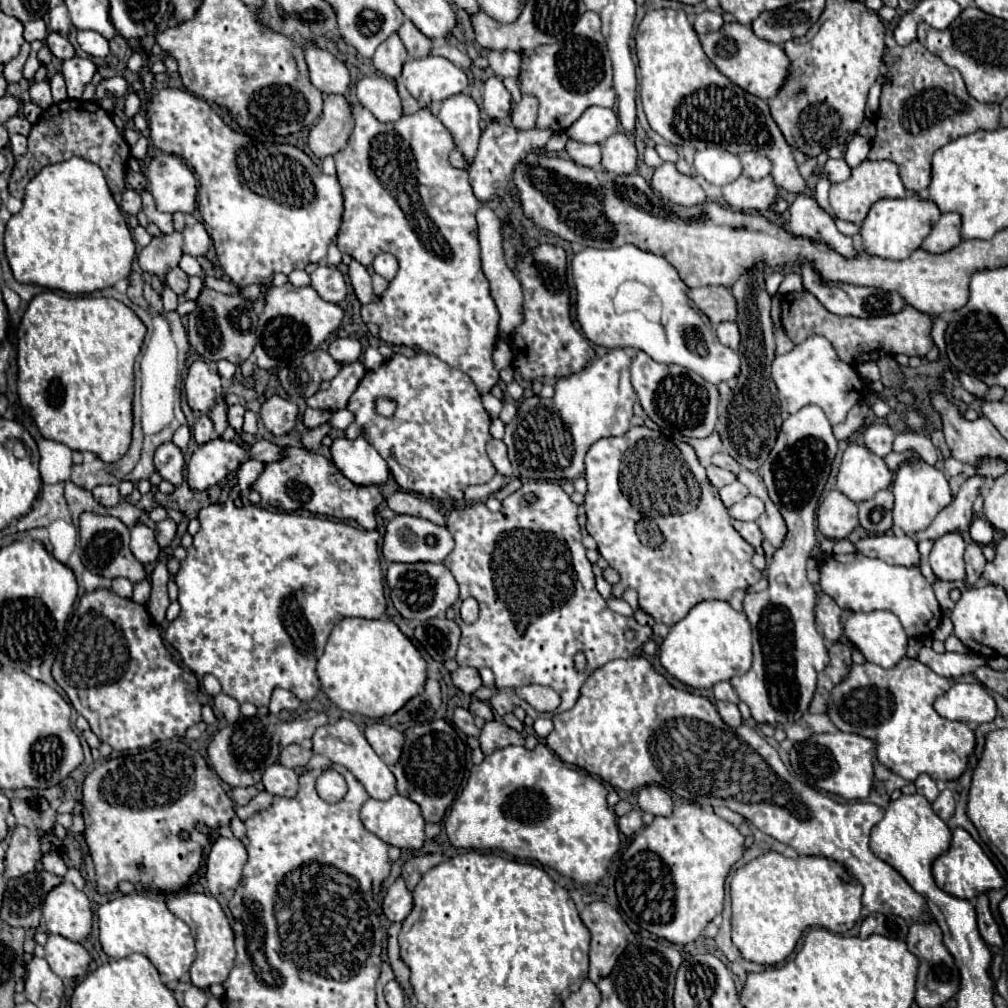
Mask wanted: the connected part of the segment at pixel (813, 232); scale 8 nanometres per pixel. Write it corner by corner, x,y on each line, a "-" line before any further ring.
797,194
793,204
789,206
789,230
795,236
809,236
829,244
833,250
841,252
842,256
853,256
855,246
849,236
843,236
831,214
827,214
811,194

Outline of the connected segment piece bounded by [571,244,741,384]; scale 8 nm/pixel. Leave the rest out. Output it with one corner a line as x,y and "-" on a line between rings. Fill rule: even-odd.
625,244
621,248
609,248
609,250
597,250
597,248
583,248
577,252
571,260
573,268
573,280
577,288
577,322
583,330
583,334
597,346
603,348
639,348
647,352
653,360
663,364
679,364
687,370
697,372
707,382
719,384
727,382
729,378
739,374
739,356
729,346
723,346
717,340
717,334
713,332
711,320
693,306
693,302
687,296
687,286
679,278
677,270
665,256
657,256
653,252
645,252
633,244
-
637,280
637,292
625,292
625,310
619,310
615,306
615,296
619,292
619,286
623,282

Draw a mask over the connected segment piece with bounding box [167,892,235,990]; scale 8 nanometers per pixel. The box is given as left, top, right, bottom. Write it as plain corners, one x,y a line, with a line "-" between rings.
179,892
167,900
167,906
177,918
181,918
191,928
191,934
197,944
197,958
189,970
191,984
201,990
207,990
211,984
223,984
233,968
235,946
233,946
233,932
227,916
221,910
221,904
209,894

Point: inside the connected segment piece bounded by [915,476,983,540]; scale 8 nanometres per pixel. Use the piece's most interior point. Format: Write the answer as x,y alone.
957,516

